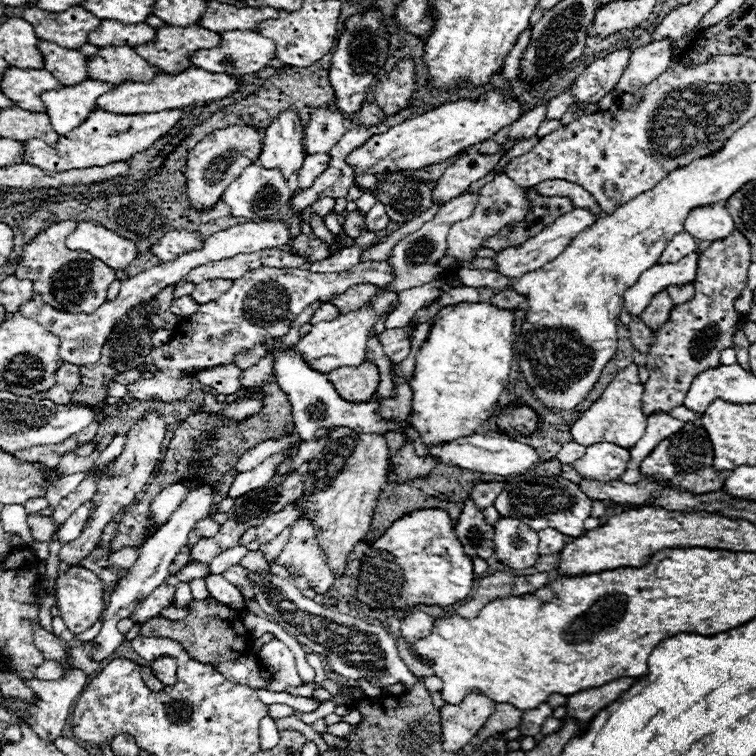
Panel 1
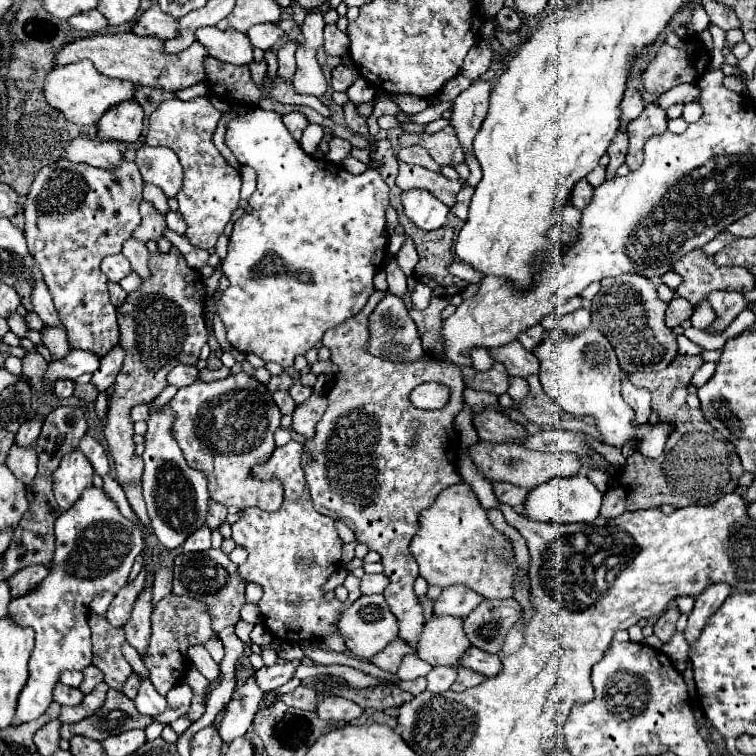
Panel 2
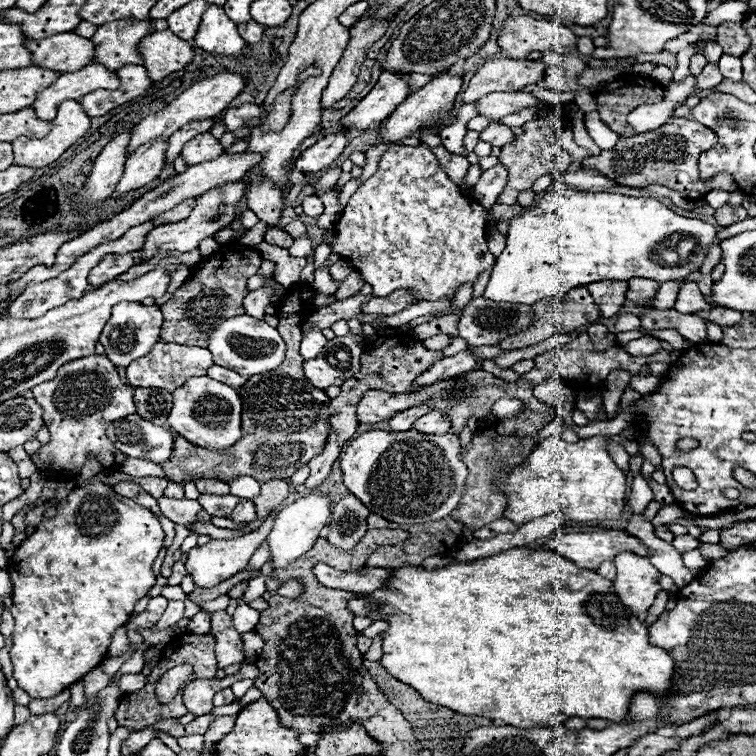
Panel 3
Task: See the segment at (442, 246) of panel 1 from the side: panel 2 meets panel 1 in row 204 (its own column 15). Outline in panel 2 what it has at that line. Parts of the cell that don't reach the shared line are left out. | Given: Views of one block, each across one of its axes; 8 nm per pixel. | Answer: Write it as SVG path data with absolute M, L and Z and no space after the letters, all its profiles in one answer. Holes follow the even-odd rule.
M14 444L6 456L6 464L12 470L12 474L16 474L16 478L20 478L26 484L30 484L32 478L36 476L36 462L38 454L34 446Z

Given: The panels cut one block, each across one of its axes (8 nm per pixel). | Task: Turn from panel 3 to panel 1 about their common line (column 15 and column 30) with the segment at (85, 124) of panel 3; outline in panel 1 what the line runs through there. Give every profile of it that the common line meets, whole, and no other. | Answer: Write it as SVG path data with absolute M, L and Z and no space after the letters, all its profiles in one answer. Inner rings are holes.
M98 110L90 114L82 126L74 128L70 134L64 134L58 146L50 148L40 140L26 140L26 162L34 164L48 172L66 172L90 166L106 166L110 162L128 160L138 152L148 150L156 140L166 136L178 120L184 118L184 110L170 112L150 112L150 114L114 114L106 110Z

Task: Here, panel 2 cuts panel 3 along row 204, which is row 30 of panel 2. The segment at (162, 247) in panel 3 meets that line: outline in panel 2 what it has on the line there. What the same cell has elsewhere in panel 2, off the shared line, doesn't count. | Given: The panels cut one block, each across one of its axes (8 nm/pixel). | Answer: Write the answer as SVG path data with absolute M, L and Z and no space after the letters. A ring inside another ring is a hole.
M200 28L196 30L196 40L208 50L208 54L216 60L230 64L250 64L252 62L252 46L246 34L238 30L218 30L218 28Z

